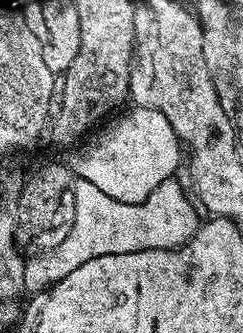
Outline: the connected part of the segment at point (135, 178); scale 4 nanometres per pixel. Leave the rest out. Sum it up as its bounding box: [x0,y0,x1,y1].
[68,106,184,204]

